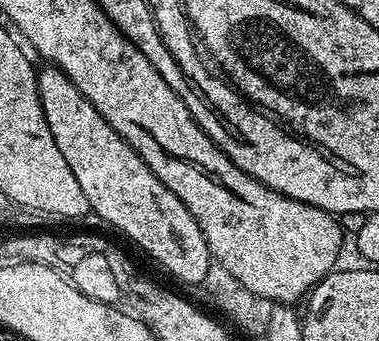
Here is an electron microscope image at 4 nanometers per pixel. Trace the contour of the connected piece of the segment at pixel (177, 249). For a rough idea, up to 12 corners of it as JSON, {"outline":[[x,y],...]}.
{"outline":[[54,66],[45,122],[91,212],[181,283],[213,257],[185,202]]}

